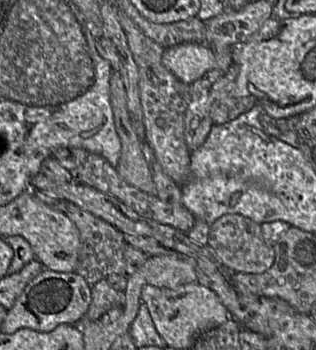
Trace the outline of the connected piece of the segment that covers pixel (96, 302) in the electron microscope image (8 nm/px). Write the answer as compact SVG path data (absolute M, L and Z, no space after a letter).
M105 279L91 286L91 302L86 314L81 319L99 320L111 309L122 308L125 303L124 291L116 291Z

